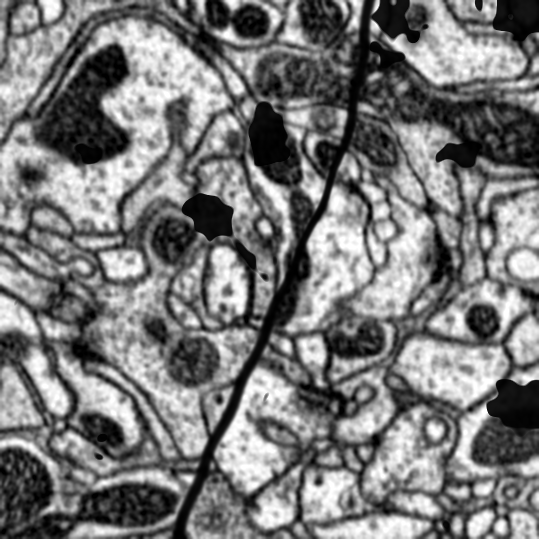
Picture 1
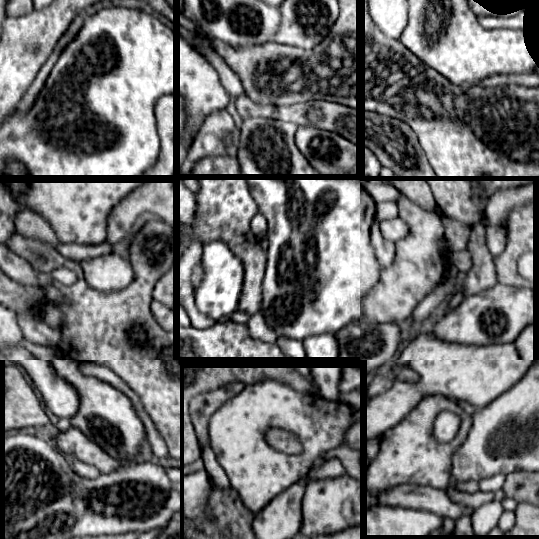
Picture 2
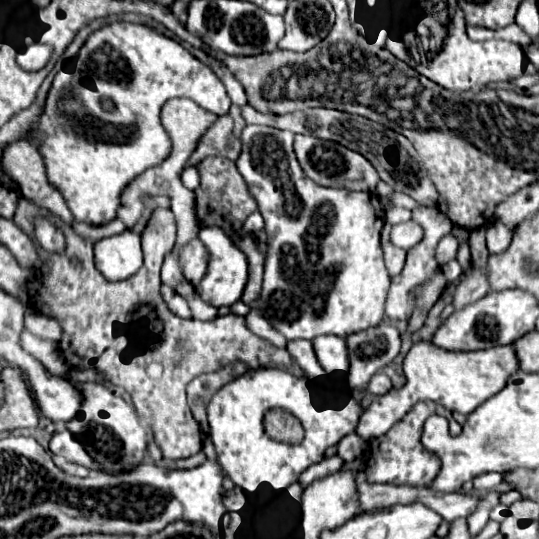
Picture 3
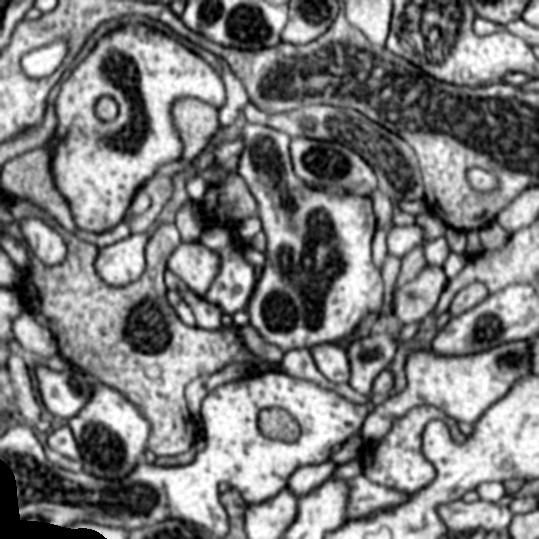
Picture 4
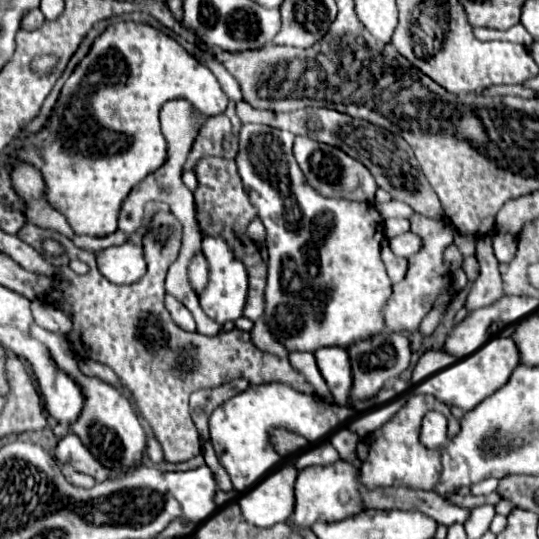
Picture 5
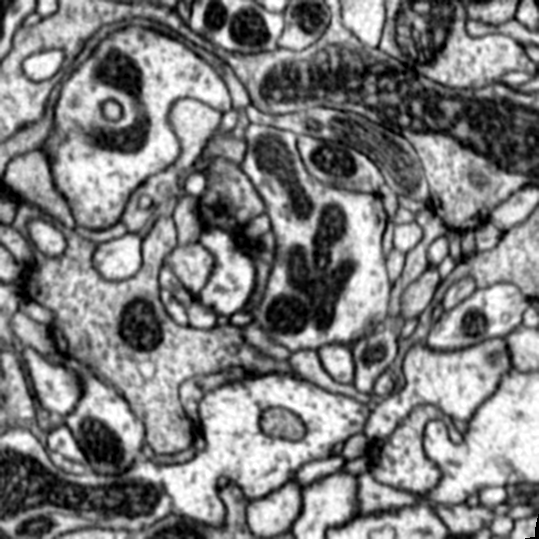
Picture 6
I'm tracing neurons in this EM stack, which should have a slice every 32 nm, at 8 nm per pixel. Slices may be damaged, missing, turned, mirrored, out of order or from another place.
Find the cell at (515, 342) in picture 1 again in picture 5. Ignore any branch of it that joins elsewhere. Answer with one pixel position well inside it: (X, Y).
(537, 342)

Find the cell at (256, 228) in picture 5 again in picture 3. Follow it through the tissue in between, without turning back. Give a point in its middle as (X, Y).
(254, 223)

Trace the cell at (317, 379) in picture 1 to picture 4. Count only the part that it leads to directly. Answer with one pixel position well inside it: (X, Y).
(331, 360)

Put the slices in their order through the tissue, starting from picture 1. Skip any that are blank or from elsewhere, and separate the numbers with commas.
1, 2, 5, 3, 6, 4

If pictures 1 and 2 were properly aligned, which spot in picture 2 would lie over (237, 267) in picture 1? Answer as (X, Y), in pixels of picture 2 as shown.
(228, 265)

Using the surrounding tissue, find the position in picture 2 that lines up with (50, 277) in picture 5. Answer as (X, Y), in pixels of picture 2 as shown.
(36, 287)

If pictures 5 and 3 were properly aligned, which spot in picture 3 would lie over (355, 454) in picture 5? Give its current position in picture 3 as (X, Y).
(361, 458)

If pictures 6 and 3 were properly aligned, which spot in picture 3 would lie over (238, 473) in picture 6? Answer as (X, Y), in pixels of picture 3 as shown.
(243, 480)

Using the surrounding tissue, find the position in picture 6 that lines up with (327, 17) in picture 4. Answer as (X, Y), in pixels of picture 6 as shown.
(321, 23)

